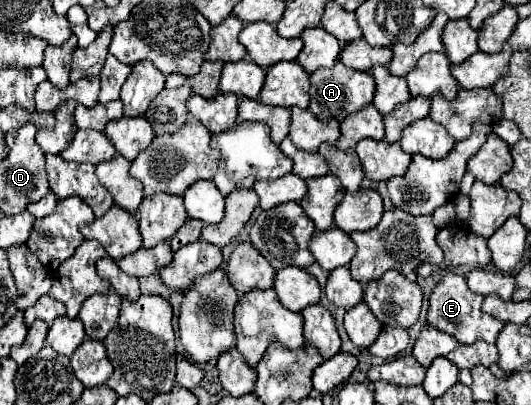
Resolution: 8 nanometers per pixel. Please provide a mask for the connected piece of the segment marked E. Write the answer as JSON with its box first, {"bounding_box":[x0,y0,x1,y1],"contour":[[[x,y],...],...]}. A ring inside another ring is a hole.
{"bounding_box":[427,272,505,344],"contour":[[[445,272],[429,296],[427,324],[441,330],[441,332],[451,334],[453,338],[457,338],[459,344],[473,344],[477,340],[495,342],[497,334],[501,332],[501,328],[505,324],[501,320],[481,312],[481,302],[483,302],[483,294],[471,292],[463,276],[453,274],[453,272]]]}

